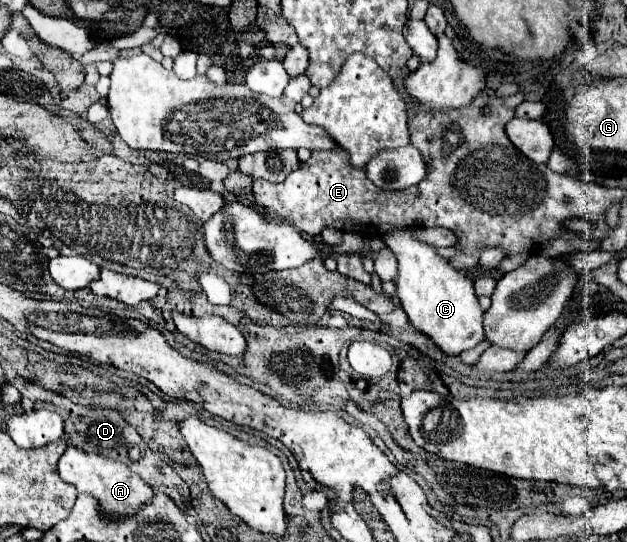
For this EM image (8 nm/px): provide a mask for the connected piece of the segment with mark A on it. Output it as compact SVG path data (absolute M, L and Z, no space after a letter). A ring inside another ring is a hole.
M69 446L65 454L59 458L59 476L65 482L73 484L77 492L87 492L95 496L101 502L101 508L111 516L129 516L131 512L137 512L141 504L149 502L153 496L153 488L145 484L145 480L139 474L131 472L127 464L119 460L111 460L107 456L83 452L75 446Z

